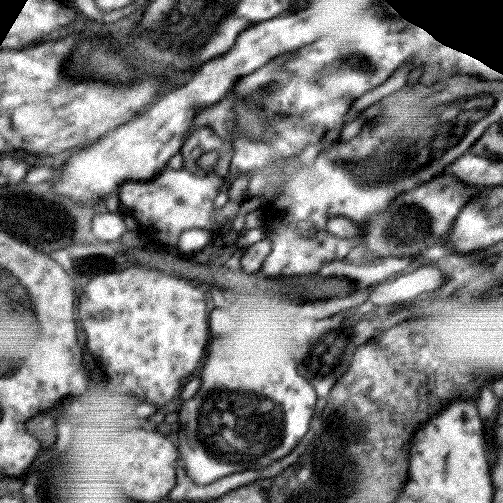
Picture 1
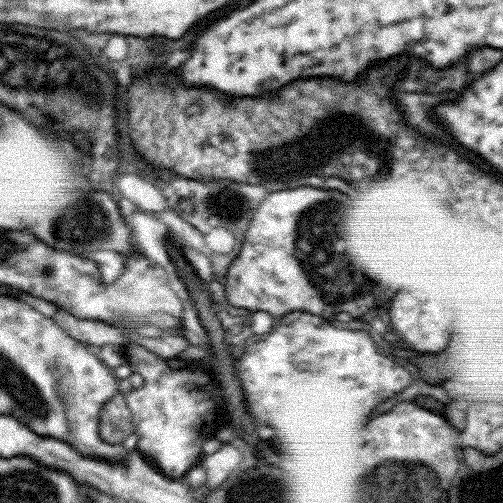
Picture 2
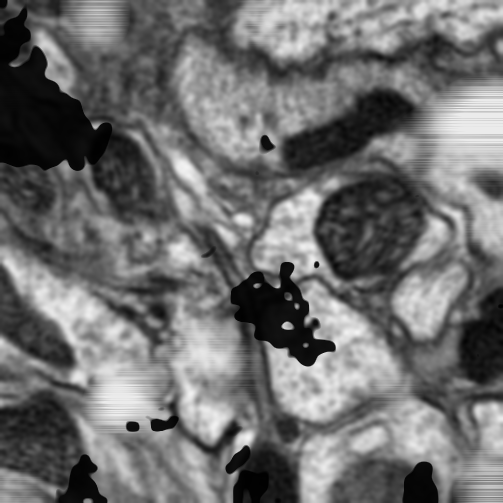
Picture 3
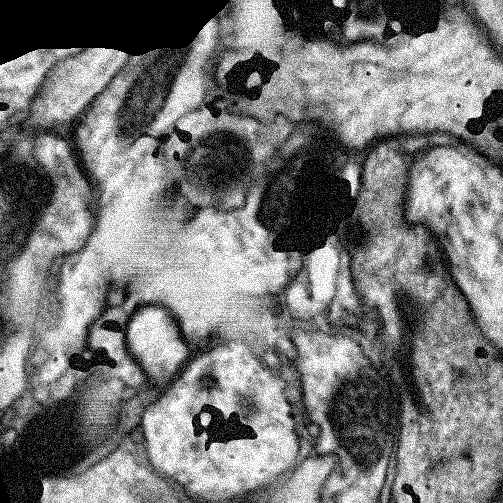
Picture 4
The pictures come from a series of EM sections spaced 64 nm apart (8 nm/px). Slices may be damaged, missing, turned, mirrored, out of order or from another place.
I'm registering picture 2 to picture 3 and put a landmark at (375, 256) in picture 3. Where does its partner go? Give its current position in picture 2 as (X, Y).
(359, 282)

